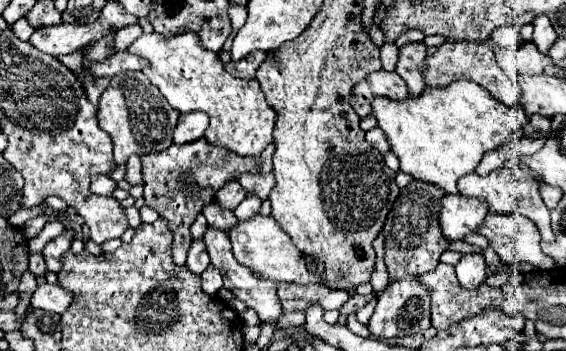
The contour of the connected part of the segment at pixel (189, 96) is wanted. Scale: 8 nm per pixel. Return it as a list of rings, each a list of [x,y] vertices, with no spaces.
[[[194,32],[172,38],[144,34],[130,46],[130,52],[150,62],[150,68],[146,68],[144,74],[174,110],[182,114],[204,110],[210,116],[210,126],[206,130],[206,134],[210,132],[206,138],[210,144],[232,150],[238,156],[258,156],[268,144],[272,144],[276,112],[266,104],[260,84],[256,80],[240,80],[228,74],[218,54],[204,50]]]

